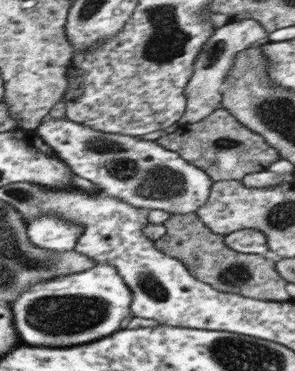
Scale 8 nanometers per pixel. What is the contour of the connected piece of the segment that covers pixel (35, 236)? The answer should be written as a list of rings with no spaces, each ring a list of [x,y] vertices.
[[[43,215],[27,225],[28,238],[31,239],[32,244],[52,252],[73,250],[80,233],[84,231],[82,226],[76,226],[68,220],[62,220],[53,215]]]

